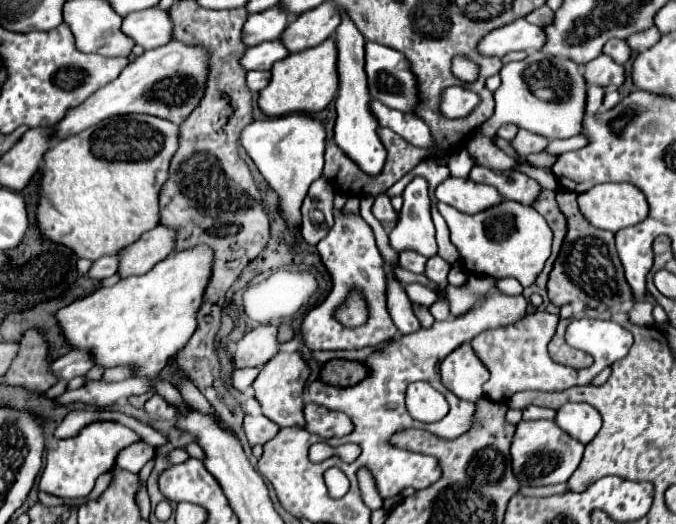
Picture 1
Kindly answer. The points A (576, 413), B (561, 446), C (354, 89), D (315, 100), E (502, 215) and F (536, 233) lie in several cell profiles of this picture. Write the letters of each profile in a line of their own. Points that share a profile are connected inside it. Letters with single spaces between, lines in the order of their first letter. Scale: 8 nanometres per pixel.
A
B
C
D
E F

